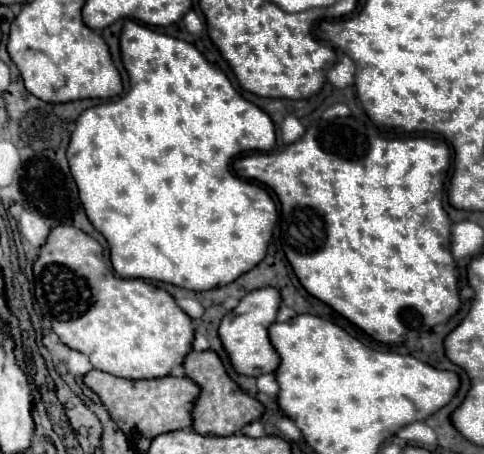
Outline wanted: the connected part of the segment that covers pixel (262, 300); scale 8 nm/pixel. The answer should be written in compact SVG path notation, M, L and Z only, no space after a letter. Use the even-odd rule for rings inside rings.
M272 286L268 288L260 288L260 290L252 290L250 294L246 294L240 304L228 312L222 322L220 322L220 340L230 356L230 362L234 366L234 370L238 374L246 374L246 376L260 376L260 374L268 374L274 372L280 366L280 356L274 350L270 336L268 336L268 328L270 324L276 322L278 316L278 308L280 308L280 292Z

